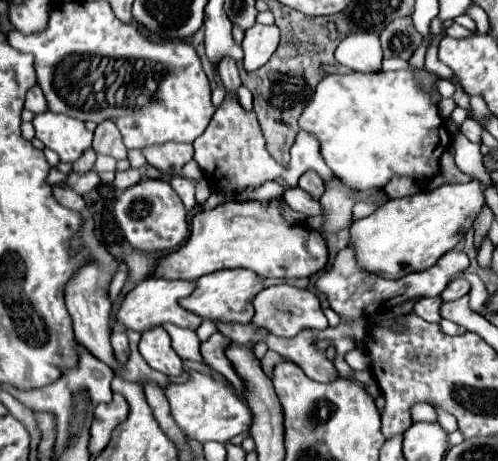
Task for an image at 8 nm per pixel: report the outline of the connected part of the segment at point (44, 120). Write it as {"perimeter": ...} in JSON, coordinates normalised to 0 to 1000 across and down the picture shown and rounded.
{"perimeter":[[[88,243],[64,260],[72,278],[72,299],[88,308],[92,321],[120,338],[120,351],[153,351],[177,321],[185,321],[185,286],[133,247]]]}

